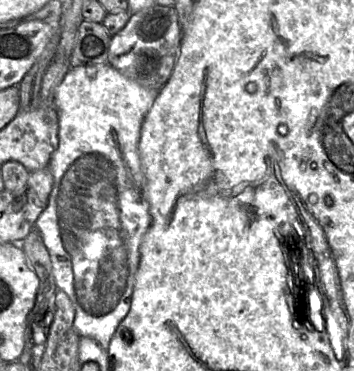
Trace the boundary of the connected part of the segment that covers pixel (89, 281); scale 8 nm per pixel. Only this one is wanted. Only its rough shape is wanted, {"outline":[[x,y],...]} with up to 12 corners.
{"outline":[[109,64],[56,88],[35,227],[74,326],[108,350],[150,225],[160,90]]}

